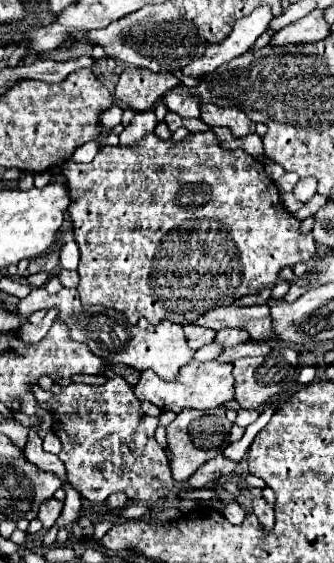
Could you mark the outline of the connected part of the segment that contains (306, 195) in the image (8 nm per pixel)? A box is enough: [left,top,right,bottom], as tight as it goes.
[293,176,317,204]

